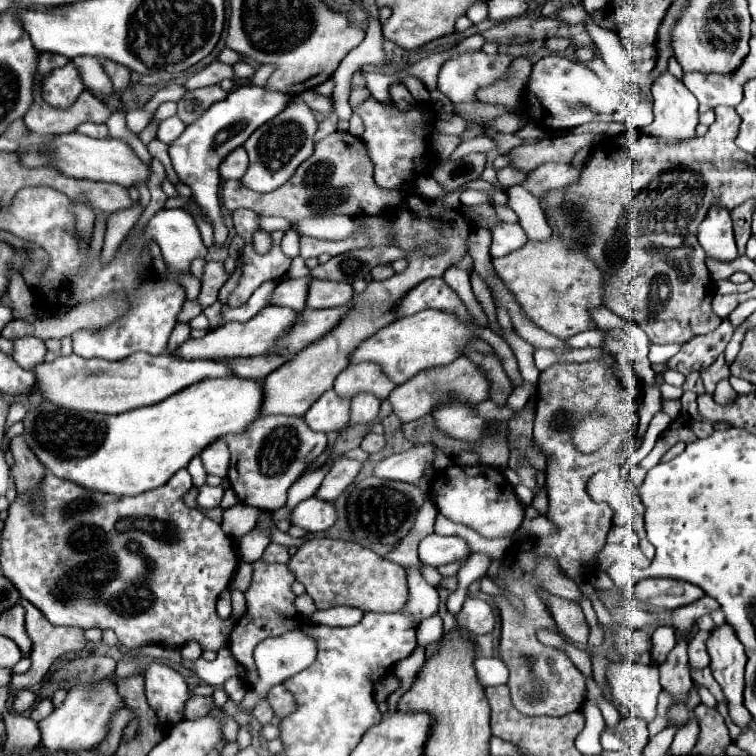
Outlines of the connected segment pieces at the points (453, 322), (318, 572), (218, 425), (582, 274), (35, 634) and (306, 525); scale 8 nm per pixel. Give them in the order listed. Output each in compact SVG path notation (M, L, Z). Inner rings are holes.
M425 309L417 315L395 319L381 331L361 341L361 345L351 353L349 363L353 365L363 363L363 361L375 363L395 385L401 385L423 369L451 363L455 357L459 357L459 351L467 349L471 337L473 337L473 331L455 315L435 311L435 309Z
M315 537L299 547L287 567L295 579L305 585L305 591L313 597L317 609L347 605L363 611L399 613L409 601L405 569L393 561L385 561L375 551L361 547L355 541Z
M233 375L229 379L195 383L157 405L137 407L121 415L69 411L51 401L41 401L39 407L29 409L23 419L23 439L45 465L47 473L55 477L77 483L87 491L119 497L139 495L167 483L211 441L227 433L243 431L257 419L261 399L259 381Z
M555 231L547 241L527 241L521 249L493 259L493 267L515 295L521 311L543 331L567 341L581 331L597 327L591 311L603 307L603 271L585 251L569 249Z
M19 599L19 603L25 607L25 629L27 629L27 635L29 639L33 641L33 647L31 647L31 653L29 653L29 659L31 659L31 669L23 675L13 675L13 689L23 689L23 687L33 687L33 685L39 685L49 667L55 663L55 659L59 659L61 655L65 653L71 653L71 651L79 651L85 647L85 637L83 637L83 629L77 629L77 627L57 627L57 625L51 625L45 615L41 615L41 611L37 607L33 607L27 599Z
M317 497L301 501L291 511L291 525L299 525L311 533L327 531L337 521L337 509L331 501L323 501Z

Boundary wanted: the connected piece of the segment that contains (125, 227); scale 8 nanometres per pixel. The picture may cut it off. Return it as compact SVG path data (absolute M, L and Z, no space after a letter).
M137 203L133 207L117 211L115 215L109 215L107 233L105 233L105 245L103 245L103 261L109 261L115 255L117 247L129 235L129 229L135 227L141 213L143 213L143 207Z

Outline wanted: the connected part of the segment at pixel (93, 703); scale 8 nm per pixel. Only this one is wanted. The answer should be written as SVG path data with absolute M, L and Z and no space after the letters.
M105 679L95 683L95 685L87 685L87 687L77 685L77 687L73 687L67 693L67 699L63 701L63 705L59 709L55 709L49 717L39 721L43 749L47 749L49 753L57 753L57 751L81 753L81 751L93 749L105 737L105 731L109 729L111 713L121 703L123 703L123 699L117 695L115 685L111 685Z

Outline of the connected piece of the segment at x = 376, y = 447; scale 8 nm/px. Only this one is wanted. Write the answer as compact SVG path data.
M367 433L361 441L361 449L367 453L377 453L383 449L383 445L385 445L385 437L377 433Z

